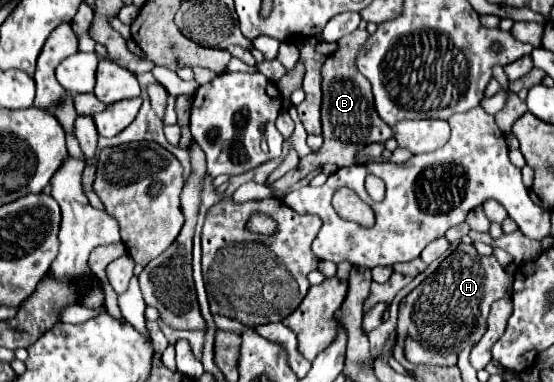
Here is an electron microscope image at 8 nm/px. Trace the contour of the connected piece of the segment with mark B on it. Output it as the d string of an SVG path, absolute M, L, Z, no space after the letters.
M360 28L354 30L352 34L338 40L336 52L332 52L328 56L328 60L324 62L324 66L322 66L322 94L324 94L322 96L322 136L324 136L324 144L316 154L304 156L294 172L288 172L276 180L272 190L278 198L284 198L288 186L292 186L300 178L304 178L308 172L316 170L320 164L330 162L330 164L336 164L338 168L352 166L356 162L356 152L360 148L364 148L366 144L372 144L372 142L386 142L388 138L392 138L392 128L388 124L384 124L374 110L370 82L364 76L354 76L354 74L358 74L354 60L356 60L360 46L366 42L366 38L368 38L366 30L360 30Z

